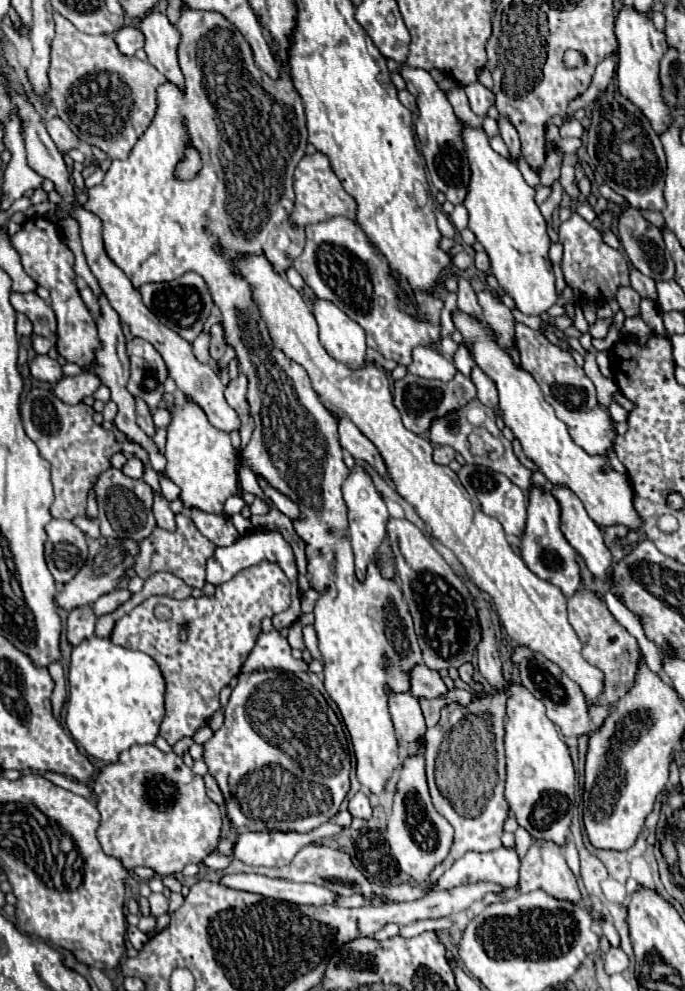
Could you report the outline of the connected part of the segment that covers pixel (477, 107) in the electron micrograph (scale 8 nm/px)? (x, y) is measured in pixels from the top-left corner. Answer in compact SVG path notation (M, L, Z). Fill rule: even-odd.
M475 82L473 86L465 86L465 92L467 92L467 96L469 96L471 110L473 110L477 116L485 118L489 106L493 106L493 102L495 102L495 94L493 94L489 88L485 88L483 84L479 84L479 82Z

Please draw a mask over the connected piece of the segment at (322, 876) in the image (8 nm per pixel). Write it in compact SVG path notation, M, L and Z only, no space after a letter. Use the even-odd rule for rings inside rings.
M311 844L311 846L305 846L303 850L297 852L297 856L283 868L247 868L247 866L241 866L241 862L237 860L231 860L227 872L255 872L255 874L263 874L263 876L269 876L269 878L289 878L289 880L295 880L295 882L313 882L313 884L319 884L319 886L327 886L331 888L333 892L341 894L341 896L351 896L351 894L363 894L363 896L371 896L373 892L377 894L385 894L387 898L395 900L395 902L409 902L409 900L417 900L423 896L423 890L417 888L417 886L411 886L411 884L401 884L401 886L375 886L371 882L367 882L367 878L353 866L351 858L347 852L343 850L337 850L337 848L329 848L329 846L323 846L323 844Z

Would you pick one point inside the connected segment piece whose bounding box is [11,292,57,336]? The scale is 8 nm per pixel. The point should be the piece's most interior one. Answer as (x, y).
(42, 316)

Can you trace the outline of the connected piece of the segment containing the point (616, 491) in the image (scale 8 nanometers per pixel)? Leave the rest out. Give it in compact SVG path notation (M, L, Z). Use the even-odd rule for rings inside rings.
M455 310L451 316L453 316L453 324L463 334L463 342L469 346L475 364L495 382L499 392L499 412L503 416L505 426L511 428L511 432L519 440L523 452L543 470L543 474L551 484L569 486L583 502L587 514L593 518L595 524L629 526L629 536L621 540L619 546L637 544L641 540L641 532L639 532L641 518L637 518L637 512L633 510L633 494L631 494L629 478L613 470L605 458L593 458L585 454L585 450L581 450L581 446L577 446L571 440L567 426L555 416L553 408L545 402L535 378L527 370L515 366L513 358L497 344L495 332L485 322L461 310Z

